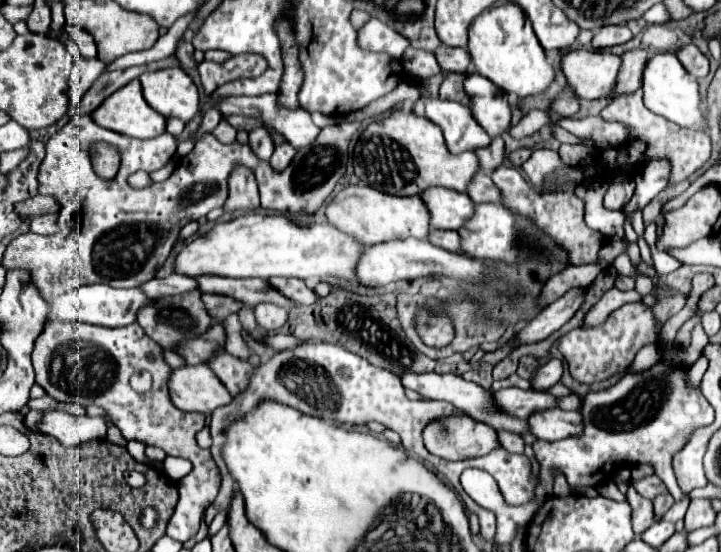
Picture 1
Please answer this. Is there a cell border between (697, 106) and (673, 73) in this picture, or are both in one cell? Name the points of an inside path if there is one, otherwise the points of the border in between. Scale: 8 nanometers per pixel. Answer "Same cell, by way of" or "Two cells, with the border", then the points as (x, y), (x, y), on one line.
Same cell, by way of (683, 90)

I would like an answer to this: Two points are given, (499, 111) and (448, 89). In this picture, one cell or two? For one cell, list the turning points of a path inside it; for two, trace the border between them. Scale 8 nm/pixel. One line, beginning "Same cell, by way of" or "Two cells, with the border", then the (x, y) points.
Two cells, with the border (468, 74), (466, 76), (466, 79), (464, 80), (463, 87), (466, 91), (467, 97), (469, 98), (469, 105)

